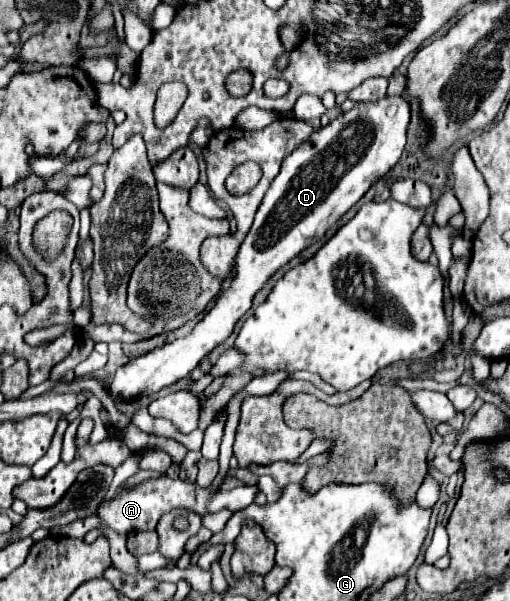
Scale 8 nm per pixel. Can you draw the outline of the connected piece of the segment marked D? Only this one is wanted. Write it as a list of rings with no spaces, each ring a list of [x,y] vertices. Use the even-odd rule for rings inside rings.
[[[386,96],[376,104],[360,102],[352,110],[342,112],[326,128],[316,130],[312,140],[286,156],[280,174],[274,178],[270,192],[266,192],[254,224],[240,246],[236,278],[230,290],[220,296],[216,306],[186,338],[164,344],[118,368],[110,384],[110,396],[128,402],[142,394],[154,394],[188,376],[214,346],[222,344],[232,334],[234,324],[250,310],[254,294],[266,280],[280,266],[322,238],[368,192],[368,188],[400,160],[408,122],[410,106],[400,96]]]

